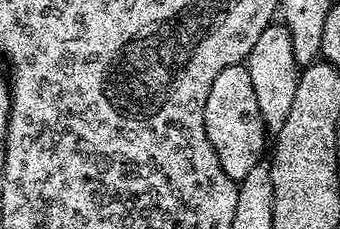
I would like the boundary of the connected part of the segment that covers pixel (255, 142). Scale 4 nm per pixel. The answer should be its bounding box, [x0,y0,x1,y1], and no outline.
[204,65,266,181]

